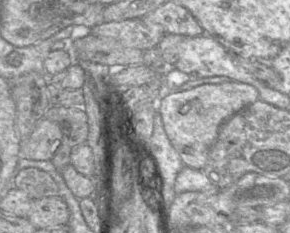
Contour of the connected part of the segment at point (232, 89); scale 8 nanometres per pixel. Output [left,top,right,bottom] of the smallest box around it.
[156,81,259,170]

